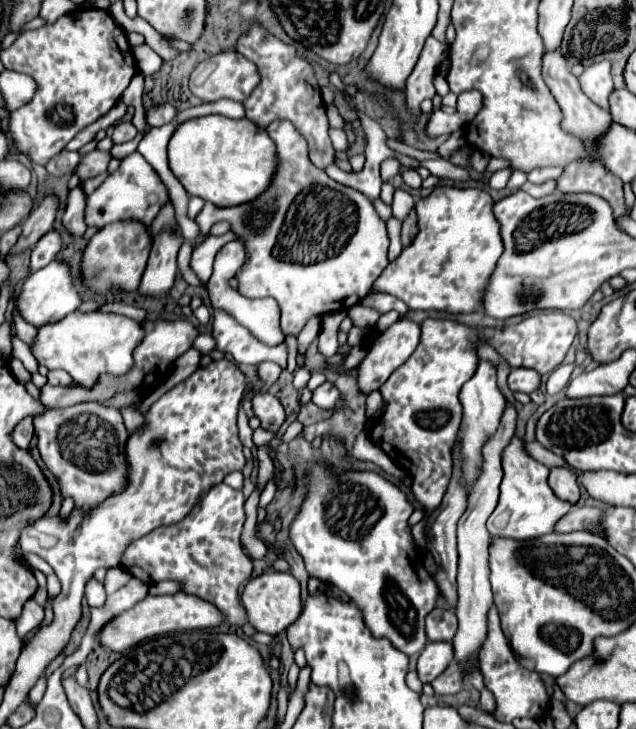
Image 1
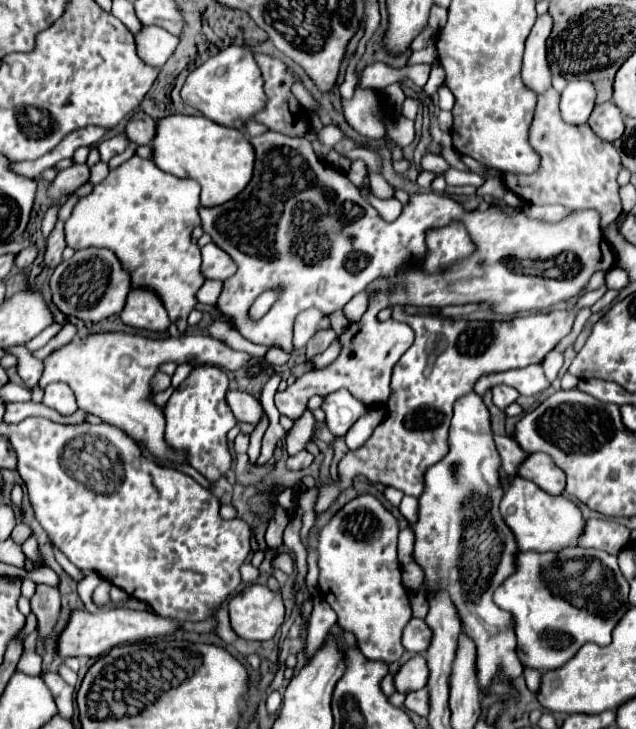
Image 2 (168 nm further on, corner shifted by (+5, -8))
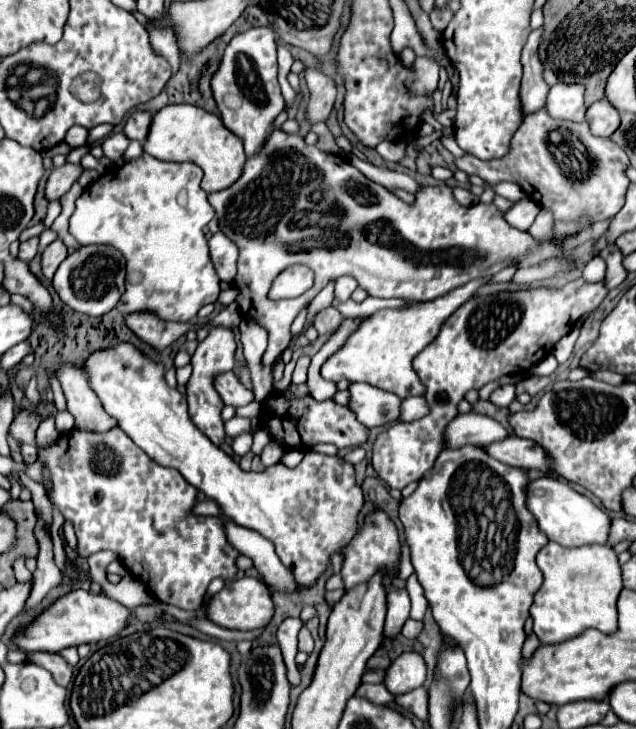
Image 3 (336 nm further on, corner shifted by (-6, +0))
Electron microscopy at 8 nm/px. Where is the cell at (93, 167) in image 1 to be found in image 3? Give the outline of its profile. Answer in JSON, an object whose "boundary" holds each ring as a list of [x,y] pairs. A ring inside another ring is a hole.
{"boundary":[[[65,163],[63,167],[55,167],[47,179],[47,187],[45,187],[45,195],[49,201],[53,199],[59,199],[63,197],[71,185],[75,181],[79,181],[83,173],[83,167],[81,165],[71,165],[71,163]]]}

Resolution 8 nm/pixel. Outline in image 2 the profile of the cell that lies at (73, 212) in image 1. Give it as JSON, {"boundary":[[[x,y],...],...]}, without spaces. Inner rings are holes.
{"boundary":[[[56,223],[48,243],[46,243],[46,253],[44,253],[44,263],[46,267],[54,269],[60,261],[62,261],[62,251],[66,247],[66,241],[64,241],[64,223]]]}

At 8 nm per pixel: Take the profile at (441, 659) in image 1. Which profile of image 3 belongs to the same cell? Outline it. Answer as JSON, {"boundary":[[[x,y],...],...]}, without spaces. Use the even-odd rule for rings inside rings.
{"boundary":[[[403,653],[399,655],[387,669],[385,685],[391,693],[407,693],[417,689],[427,679],[427,665],[419,653]]]}

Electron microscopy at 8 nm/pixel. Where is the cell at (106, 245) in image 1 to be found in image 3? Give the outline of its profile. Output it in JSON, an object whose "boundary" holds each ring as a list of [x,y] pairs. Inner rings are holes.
{"boundary":[[[87,245],[71,253],[57,269],[53,287],[61,301],[77,313],[101,317],[109,313],[125,293],[125,257],[111,245]]]}

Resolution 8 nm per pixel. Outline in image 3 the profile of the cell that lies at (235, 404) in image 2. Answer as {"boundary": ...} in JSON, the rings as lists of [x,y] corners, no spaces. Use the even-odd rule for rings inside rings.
{"boundary":[[[227,371],[223,375],[219,375],[215,379],[215,389],[219,391],[221,399],[225,405],[233,405],[233,407],[243,407],[243,405],[249,405],[255,397],[253,397],[253,391],[247,389],[233,371]]]}

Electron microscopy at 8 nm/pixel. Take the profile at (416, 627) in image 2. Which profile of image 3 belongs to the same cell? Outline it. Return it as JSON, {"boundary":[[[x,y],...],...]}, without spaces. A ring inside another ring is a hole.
{"boundary":[[[407,619],[407,623],[403,625],[401,635],[407,639],[417,639],[419,633],[423,631],[423,621],[415,621],[415,619]]]}

